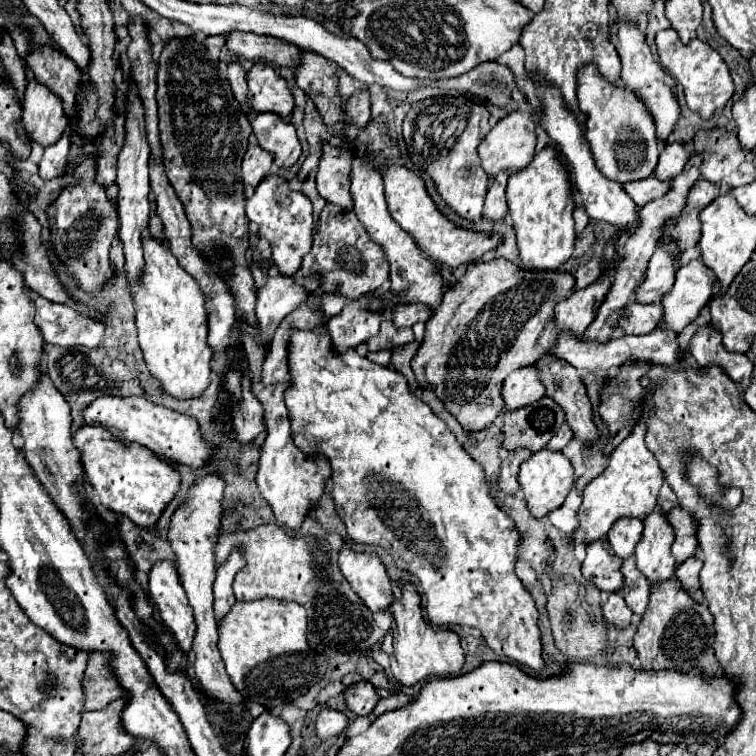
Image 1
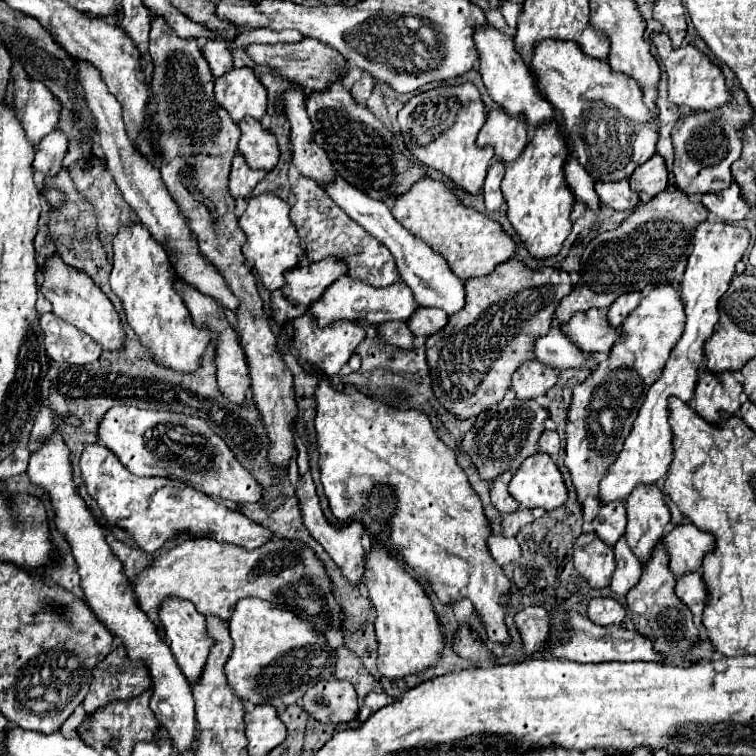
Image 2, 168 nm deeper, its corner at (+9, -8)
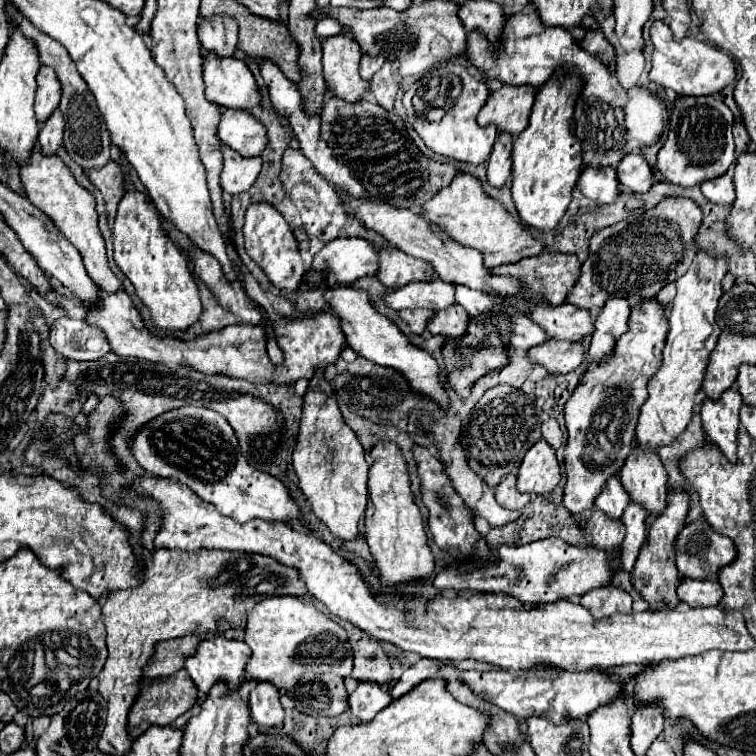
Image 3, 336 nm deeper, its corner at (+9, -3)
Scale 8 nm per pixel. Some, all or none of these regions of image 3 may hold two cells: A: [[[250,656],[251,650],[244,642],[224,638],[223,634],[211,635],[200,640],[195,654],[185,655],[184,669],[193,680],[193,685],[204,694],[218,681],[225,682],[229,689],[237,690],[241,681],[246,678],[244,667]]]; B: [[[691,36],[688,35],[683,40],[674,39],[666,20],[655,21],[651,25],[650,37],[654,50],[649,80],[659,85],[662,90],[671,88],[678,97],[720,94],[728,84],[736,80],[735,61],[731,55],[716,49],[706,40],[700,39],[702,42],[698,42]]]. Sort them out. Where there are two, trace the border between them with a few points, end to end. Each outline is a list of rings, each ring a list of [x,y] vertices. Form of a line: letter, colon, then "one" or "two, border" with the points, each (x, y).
A: one
B: one

